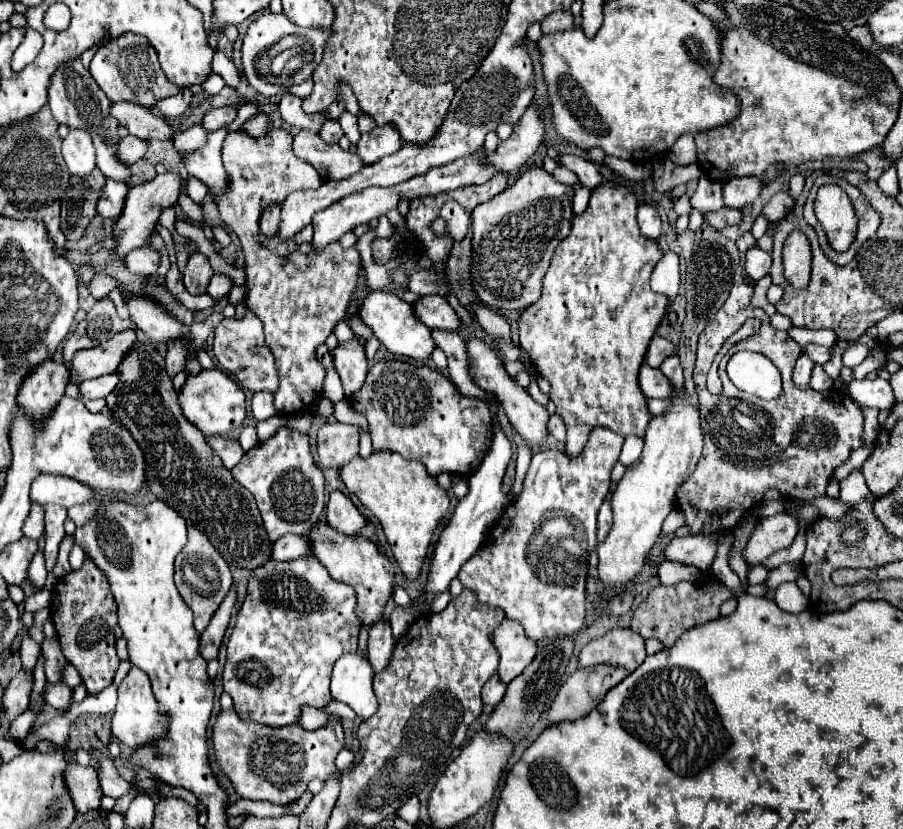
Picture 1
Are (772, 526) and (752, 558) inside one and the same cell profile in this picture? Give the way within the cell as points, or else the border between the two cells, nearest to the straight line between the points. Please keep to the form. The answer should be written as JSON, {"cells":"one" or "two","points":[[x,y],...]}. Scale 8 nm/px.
{"cells":"one","points":[[763,542]]}

